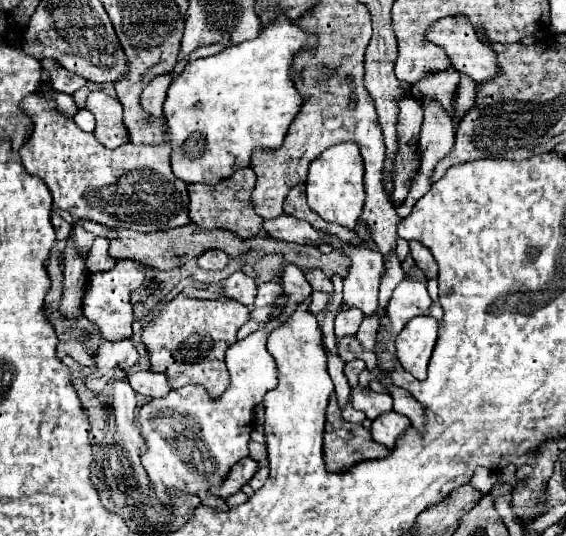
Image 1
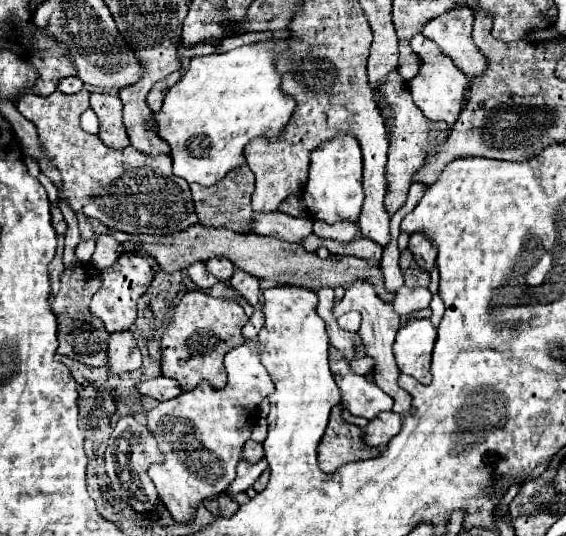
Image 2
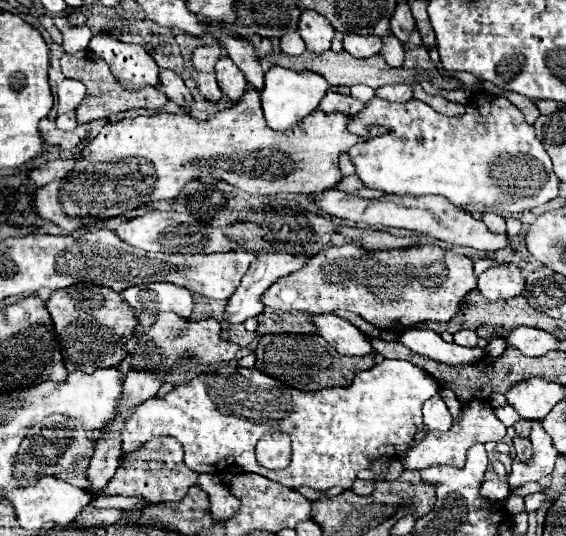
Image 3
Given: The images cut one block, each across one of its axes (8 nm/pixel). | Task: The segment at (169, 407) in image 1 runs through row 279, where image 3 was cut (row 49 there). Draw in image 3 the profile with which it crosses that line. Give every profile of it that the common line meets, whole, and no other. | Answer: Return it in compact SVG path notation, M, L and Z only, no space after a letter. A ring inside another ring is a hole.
M292 32L280 38L280 50L290 56L300 56L306 50L306 46L304 46L304 40L296 32Z

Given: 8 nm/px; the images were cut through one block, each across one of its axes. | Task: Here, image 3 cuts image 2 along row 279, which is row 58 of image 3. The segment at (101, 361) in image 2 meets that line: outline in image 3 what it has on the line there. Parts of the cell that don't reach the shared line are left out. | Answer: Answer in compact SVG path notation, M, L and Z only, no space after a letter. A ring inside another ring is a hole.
M90 50L76 52L74 56L66 56L64 54L60 58L60 68L62 68L62 74L66 78L82 80L82 84L86 84L86 88L88 88L86 98L76 108L76 120L78 120L78 124L86 124L86 122L100 120L100 118L106 118L106 116L112 116L112 114L118 114L118 112L124 112L124 110L134 110L134 108L162 108L168 102L166 94L160 92L160 90L156 90L156 88L142 88L142 90L126 90L126 88L122 88L114 80L108 64L104 64Z

